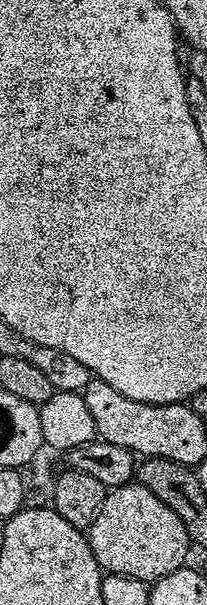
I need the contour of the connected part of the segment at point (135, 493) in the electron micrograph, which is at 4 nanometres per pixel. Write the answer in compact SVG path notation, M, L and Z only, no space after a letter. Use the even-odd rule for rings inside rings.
M130 483L110 489L99 507L99 515L90 523L87 536L97 564L105 573L118 573L146 583L157 581L163 575L182 568L189 557L191 542L183 519L171 511L147 487Z

